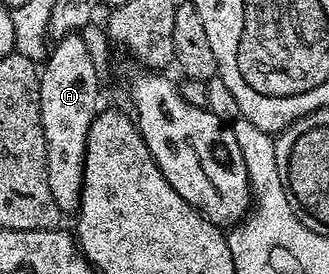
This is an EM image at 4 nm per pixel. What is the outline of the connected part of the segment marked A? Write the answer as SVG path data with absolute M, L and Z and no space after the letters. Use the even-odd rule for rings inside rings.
M82 35L61 36L54 44L39 73L41 122L47 143L49 190L57 201L60 213L67 214L78 209L79 199L83 193L83 163L87 153L89 130L101 108L101 81L93 68L89 47L85 46Z

